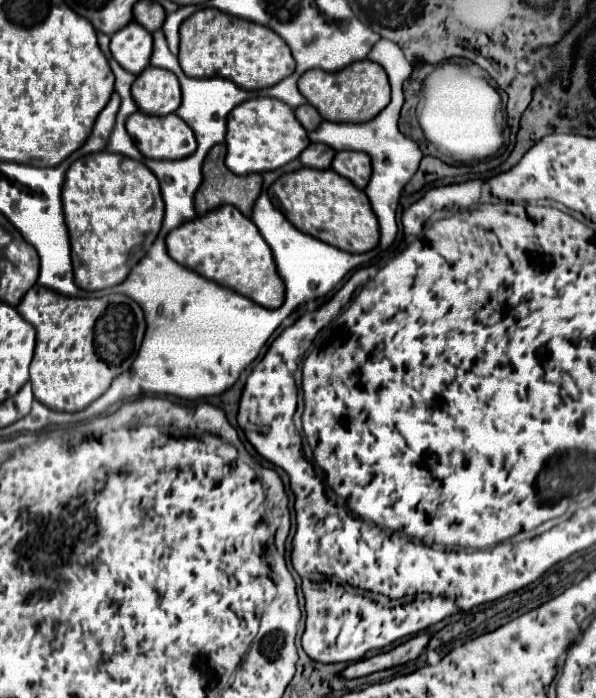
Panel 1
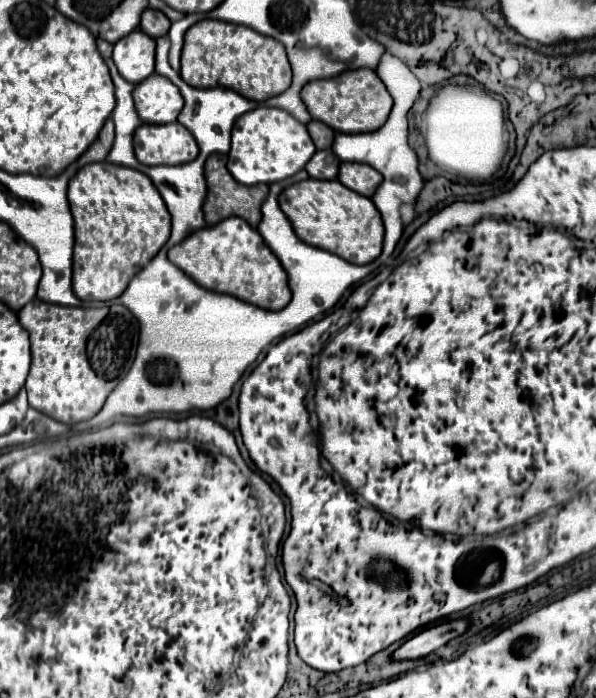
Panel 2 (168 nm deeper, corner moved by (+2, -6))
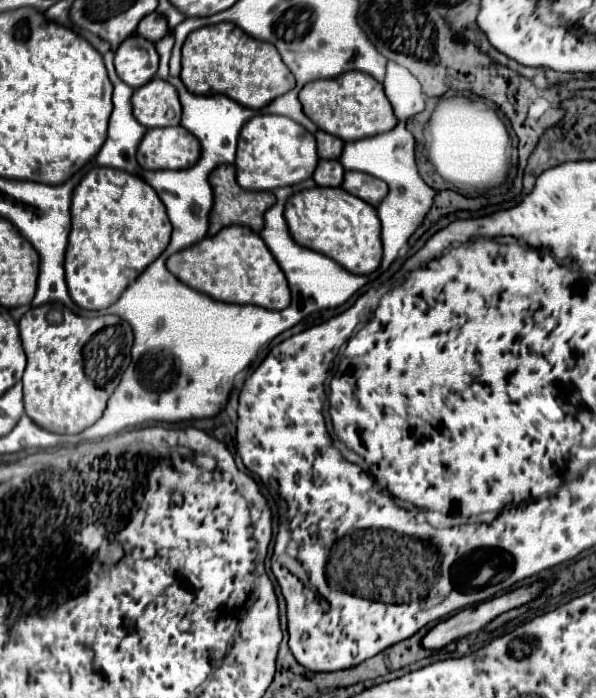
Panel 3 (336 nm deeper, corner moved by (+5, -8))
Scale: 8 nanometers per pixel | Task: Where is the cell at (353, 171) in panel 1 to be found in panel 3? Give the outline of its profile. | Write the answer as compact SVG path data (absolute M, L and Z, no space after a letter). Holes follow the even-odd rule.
M345 172L343 188L347 192L351 192L353 196L369 202L371 206L379 206L389 192L389 188L383 180L363 174L363 172Z

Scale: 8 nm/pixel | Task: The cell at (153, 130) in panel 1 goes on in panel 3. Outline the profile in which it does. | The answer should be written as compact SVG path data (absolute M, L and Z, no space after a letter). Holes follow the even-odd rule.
M183 126L151 128L145 132L137 162L145 170L183 170L199 160L199 140Z

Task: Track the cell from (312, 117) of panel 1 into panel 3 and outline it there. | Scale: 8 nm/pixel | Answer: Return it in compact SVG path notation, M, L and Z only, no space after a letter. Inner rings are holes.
M321 130L315 134L315 138L317 138L319 156L321 156L323 160L339 160L341 150L343 150L343 146L345 146L345 142L343 142L341 138L331 136L331 134L327 134L327 132L321 132Z

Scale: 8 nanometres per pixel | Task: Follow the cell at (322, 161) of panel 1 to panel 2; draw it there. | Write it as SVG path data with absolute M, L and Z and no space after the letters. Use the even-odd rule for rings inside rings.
M316 150L316 154L310 158L310 164L306 164L306 172L310 178L318 180L334 180L338 174L338 156L332 150Z

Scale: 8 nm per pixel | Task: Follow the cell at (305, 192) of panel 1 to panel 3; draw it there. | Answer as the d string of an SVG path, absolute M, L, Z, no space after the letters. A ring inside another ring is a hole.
M311 188L289 198L285 220L293 240L321 252L353 274L371 274L381 264L381 222L377 210L343 188Z

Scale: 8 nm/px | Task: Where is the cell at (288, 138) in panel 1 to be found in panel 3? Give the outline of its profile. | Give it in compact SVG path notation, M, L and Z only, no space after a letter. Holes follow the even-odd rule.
M259 114L251 118L239 136L237 146L237 182L245 190L275 190L293 186L313 176L319 162L315 136L287 116Z

